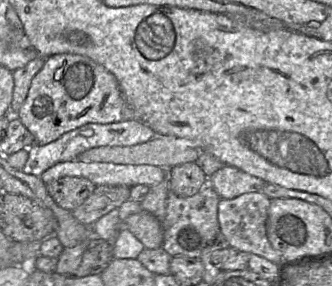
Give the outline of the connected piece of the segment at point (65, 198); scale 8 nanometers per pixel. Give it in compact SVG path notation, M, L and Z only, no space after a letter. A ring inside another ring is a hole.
M67 176L46 183L46 188L60 207L72 212L92 194L96 186L86 178Z

